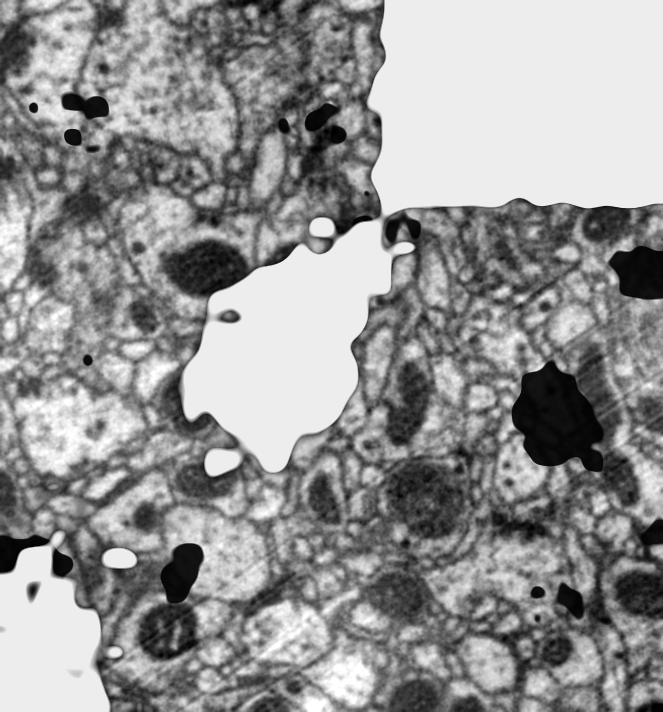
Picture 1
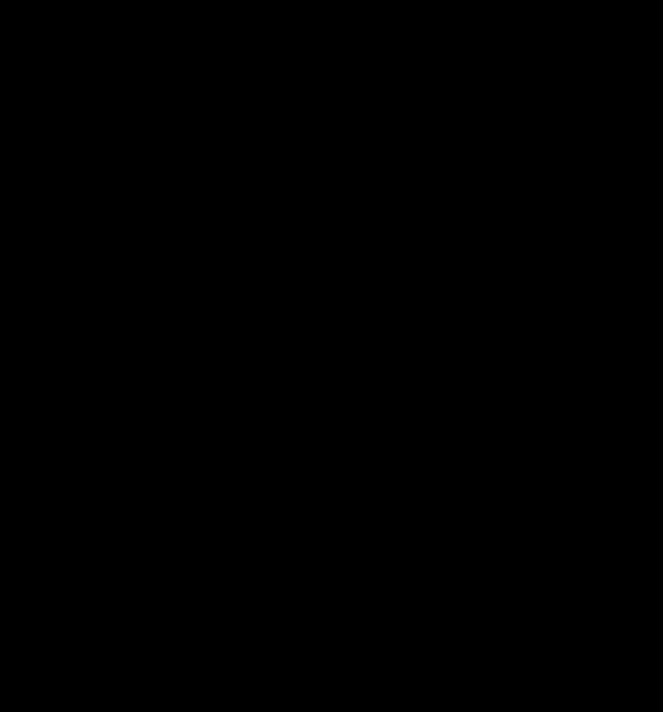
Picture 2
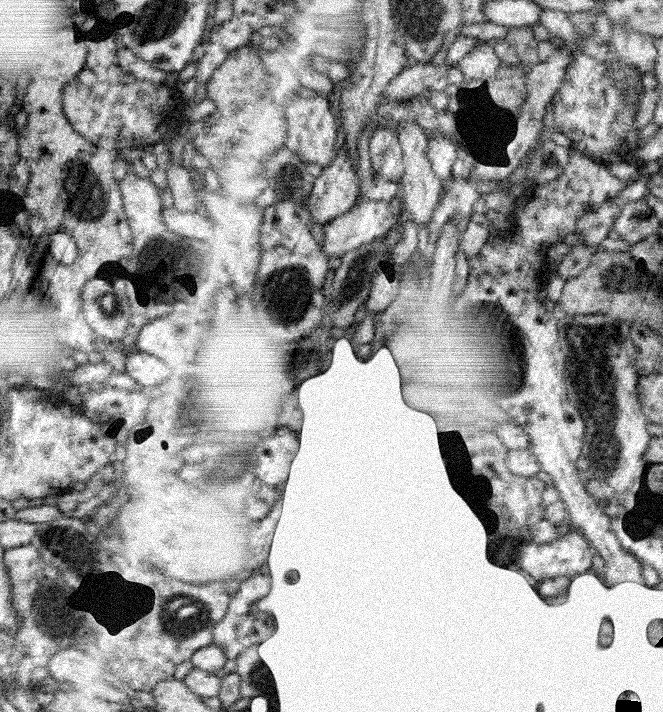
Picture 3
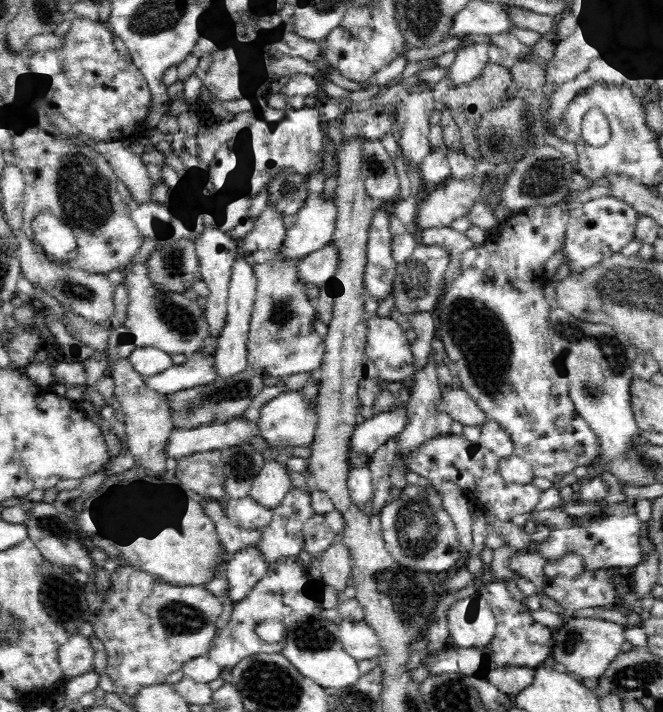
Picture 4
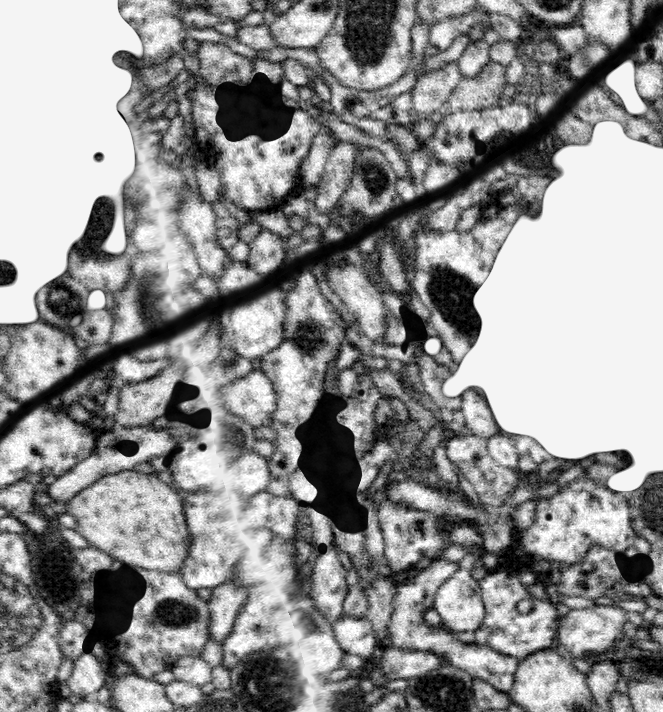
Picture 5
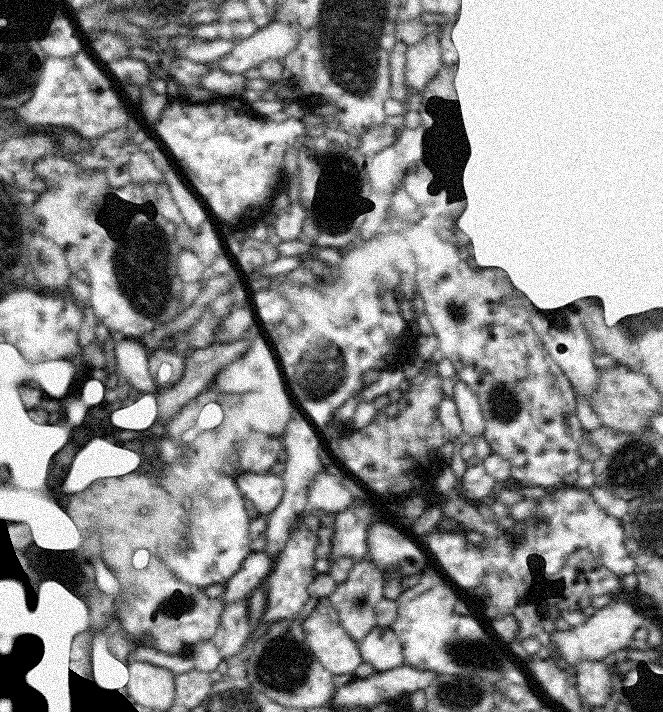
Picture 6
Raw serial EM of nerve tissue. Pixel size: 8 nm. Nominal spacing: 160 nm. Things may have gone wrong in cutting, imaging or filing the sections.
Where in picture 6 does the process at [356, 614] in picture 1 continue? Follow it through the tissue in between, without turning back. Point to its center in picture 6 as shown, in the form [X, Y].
[380, 648]

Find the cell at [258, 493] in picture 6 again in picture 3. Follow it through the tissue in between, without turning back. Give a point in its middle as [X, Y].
[282, 454]

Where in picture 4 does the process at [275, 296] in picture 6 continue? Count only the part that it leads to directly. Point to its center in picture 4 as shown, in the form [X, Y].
[318, 270]

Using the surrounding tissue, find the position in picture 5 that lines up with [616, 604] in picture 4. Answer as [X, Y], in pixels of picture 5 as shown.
[611, 592]

